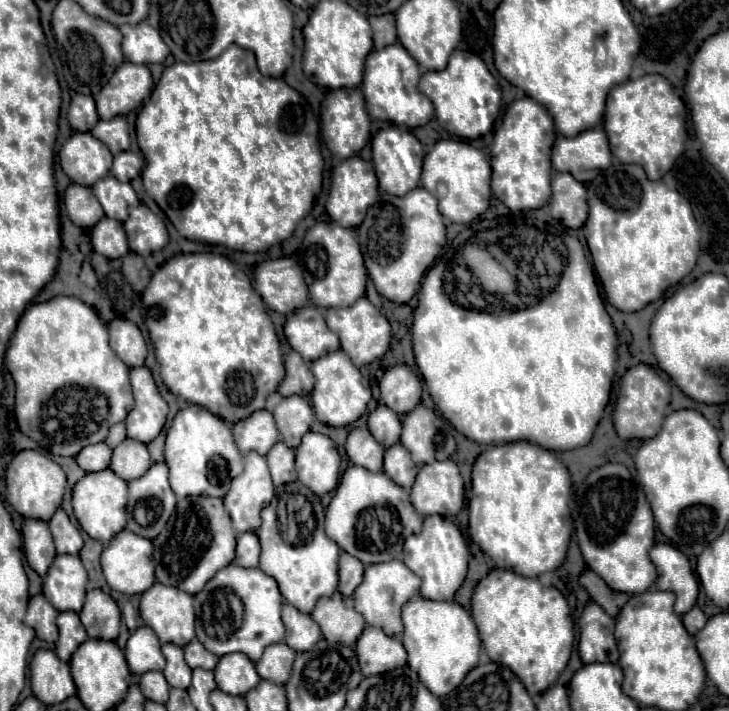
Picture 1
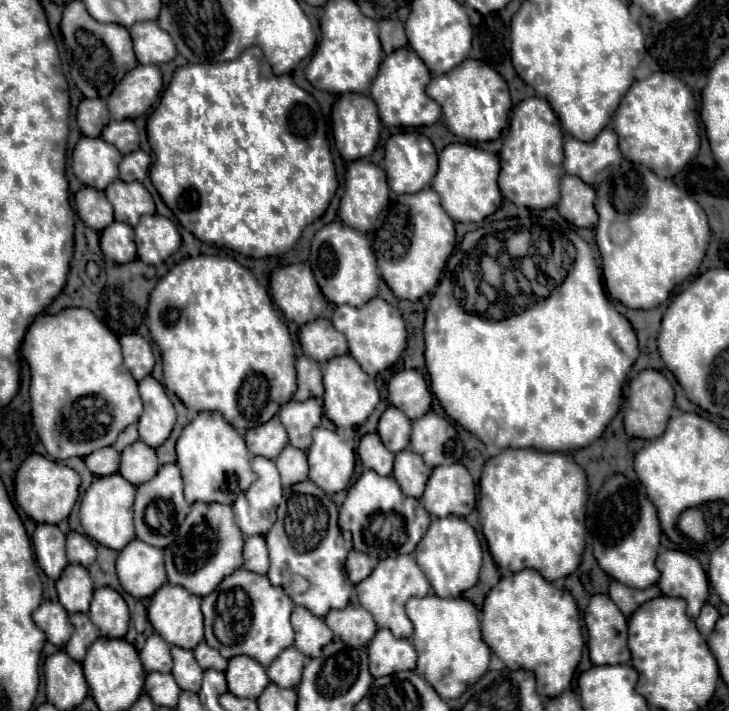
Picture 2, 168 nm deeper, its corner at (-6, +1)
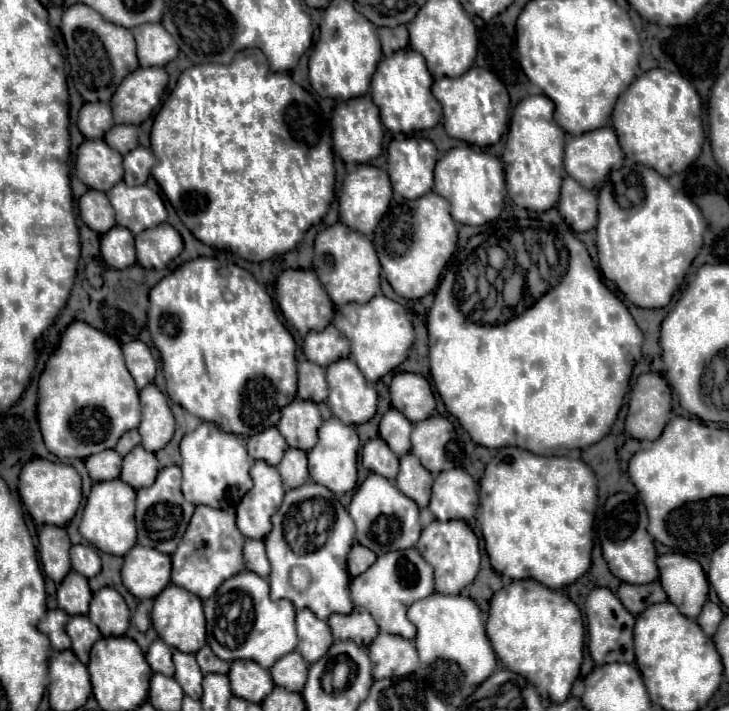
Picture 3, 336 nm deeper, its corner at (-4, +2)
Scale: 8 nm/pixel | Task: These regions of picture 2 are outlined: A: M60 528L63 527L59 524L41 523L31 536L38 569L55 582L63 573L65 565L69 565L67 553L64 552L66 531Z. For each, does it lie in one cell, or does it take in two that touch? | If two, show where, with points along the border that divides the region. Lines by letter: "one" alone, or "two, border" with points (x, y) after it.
A: one

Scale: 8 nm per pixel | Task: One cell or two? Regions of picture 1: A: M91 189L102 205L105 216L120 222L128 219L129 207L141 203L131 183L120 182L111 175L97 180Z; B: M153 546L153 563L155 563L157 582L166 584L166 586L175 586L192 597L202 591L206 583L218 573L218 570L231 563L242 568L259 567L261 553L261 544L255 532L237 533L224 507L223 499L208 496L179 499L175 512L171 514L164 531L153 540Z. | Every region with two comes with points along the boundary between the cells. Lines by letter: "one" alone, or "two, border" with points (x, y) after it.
A: one
B: two, border (237, 533), (235, 548), (233, 562)

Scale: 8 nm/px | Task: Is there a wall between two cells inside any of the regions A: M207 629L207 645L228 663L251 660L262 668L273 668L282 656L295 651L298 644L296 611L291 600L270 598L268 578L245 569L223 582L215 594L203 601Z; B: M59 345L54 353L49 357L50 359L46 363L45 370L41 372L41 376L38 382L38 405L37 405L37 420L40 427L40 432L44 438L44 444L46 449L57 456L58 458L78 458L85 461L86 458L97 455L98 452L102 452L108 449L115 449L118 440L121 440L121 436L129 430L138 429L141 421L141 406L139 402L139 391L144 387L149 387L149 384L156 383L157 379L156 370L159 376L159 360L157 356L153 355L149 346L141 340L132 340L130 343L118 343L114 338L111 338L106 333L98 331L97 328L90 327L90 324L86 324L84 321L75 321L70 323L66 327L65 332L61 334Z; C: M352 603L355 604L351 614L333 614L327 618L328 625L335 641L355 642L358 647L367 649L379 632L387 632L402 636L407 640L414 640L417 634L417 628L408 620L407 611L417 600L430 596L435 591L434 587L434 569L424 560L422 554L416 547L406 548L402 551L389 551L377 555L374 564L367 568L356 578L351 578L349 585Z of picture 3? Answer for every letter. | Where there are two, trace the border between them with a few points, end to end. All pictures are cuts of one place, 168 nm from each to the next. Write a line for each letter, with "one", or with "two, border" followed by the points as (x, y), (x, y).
A: one
B: two, border (122, 344), (120, 347), (125, 368), (139, 390)
C: two, border (355, 607), (363, 607), (376, 621), (379, 631)

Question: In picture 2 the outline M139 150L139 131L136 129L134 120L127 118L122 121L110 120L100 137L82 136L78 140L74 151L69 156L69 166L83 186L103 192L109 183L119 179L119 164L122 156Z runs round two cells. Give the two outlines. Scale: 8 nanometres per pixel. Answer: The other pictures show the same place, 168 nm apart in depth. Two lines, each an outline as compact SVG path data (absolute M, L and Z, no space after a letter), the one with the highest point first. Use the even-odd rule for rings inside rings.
M132 119L110 120L104 127L101 137L108 144L112 144L116 149L119 149L123 155L140 150L139 131L137 131Z
M82 136L76 143L74 151L69 156L69 166L73 174L81 181L83 186L105 191L106 186L119 179L119 164L123 153L112 144L104 141L102 137Z

